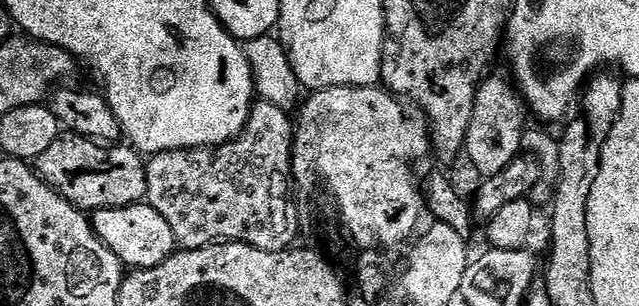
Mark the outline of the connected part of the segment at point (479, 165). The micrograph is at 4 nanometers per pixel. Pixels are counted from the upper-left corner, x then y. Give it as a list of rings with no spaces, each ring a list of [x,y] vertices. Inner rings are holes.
[[[484,78],[483,82],[479,85],[479,92],[473,105],[473,121],[469,121],[469,133],[467,134],[465,144],[465,159],[468,159],[475,166],[475,171],[481,175],[480,177],[501,173],[522,152],[521,139],[525,130],[525,123],[523,123],[525,104],[518,90],[506,78],[504,79]]]

